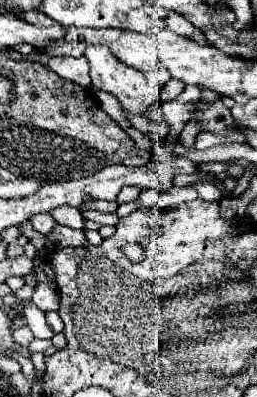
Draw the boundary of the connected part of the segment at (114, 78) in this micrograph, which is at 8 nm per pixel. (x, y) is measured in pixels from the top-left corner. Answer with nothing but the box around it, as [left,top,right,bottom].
[85,45,171,115]

